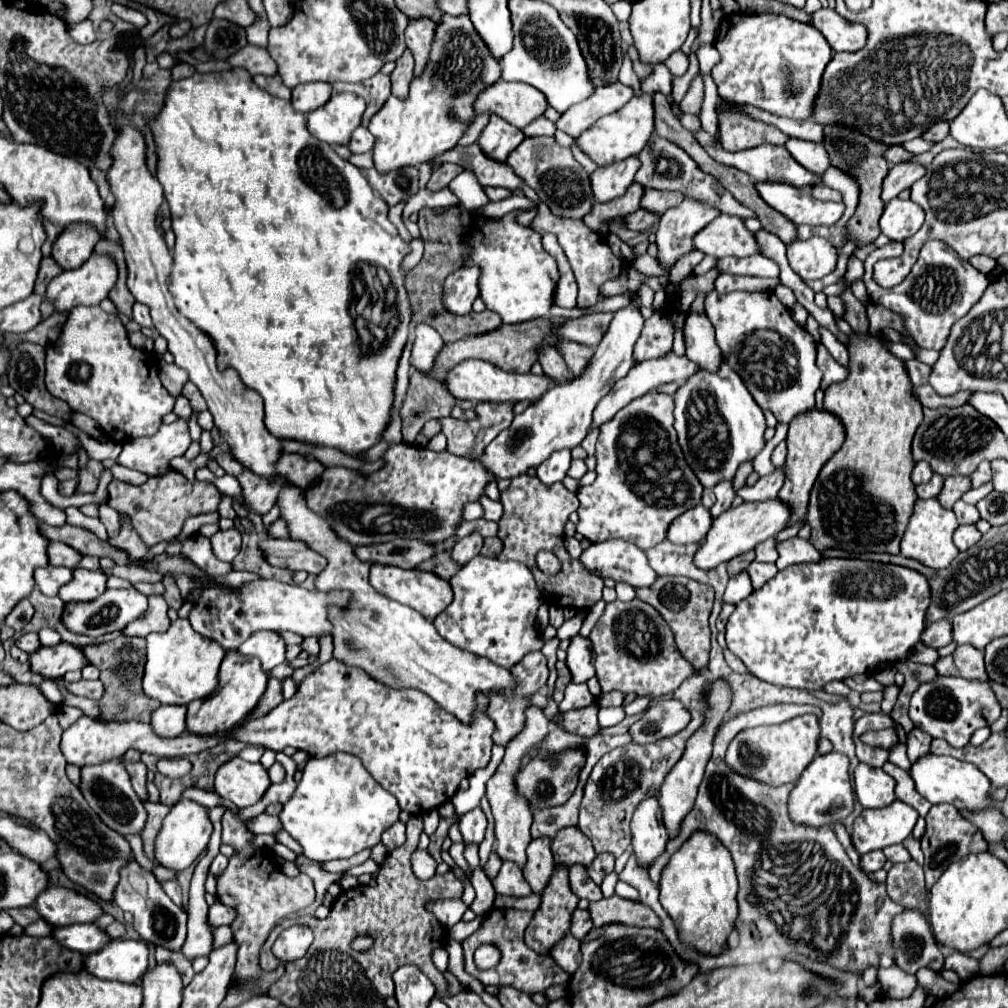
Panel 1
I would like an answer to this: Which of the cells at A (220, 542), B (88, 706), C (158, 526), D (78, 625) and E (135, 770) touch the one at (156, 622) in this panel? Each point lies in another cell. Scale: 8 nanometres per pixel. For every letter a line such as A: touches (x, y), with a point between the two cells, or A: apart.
A: apart
B: apart
C: apart
D: touches (138, 616)
E: apart

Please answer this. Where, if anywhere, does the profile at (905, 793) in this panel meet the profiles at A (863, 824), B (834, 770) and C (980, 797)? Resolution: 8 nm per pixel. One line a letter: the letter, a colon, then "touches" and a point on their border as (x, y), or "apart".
A: touches (909, 804)
B: apart
C: touches (917, 790)

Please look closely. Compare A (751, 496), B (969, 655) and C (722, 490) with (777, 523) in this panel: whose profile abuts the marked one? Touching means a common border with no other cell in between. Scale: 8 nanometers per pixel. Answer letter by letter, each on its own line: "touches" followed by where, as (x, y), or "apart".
A: touches (760, 501)
B: apart
C: touches (722, 512)

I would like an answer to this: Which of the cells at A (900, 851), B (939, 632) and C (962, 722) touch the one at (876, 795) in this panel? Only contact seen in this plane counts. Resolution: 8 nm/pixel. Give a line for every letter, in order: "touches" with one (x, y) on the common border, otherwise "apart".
A: apart
B: apart
C: apart

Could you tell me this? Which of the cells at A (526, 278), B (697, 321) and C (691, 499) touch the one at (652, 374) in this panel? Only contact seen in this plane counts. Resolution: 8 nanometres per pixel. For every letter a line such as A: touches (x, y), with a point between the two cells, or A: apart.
A: apart
B: touches (691, 360)
C: touches (625, 406)

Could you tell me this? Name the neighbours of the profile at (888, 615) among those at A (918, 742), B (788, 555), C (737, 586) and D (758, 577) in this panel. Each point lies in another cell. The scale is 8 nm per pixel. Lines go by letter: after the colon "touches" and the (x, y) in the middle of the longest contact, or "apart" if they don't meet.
A: apart
B: touches (801, 563)
C: touches (744, 598)
D: touches (767, 581)

